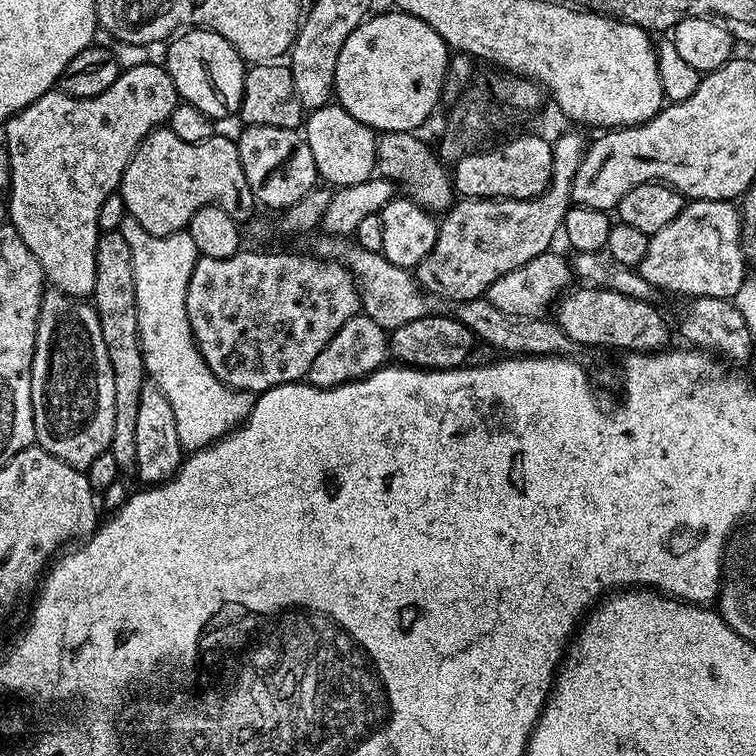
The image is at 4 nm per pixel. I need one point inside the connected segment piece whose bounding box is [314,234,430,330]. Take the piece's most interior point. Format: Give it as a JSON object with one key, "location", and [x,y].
{"location":[389,295]}

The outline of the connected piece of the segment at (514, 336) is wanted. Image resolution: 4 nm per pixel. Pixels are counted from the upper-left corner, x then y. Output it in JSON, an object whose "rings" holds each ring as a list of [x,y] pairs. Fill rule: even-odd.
{"rings":[[[487,299],[461,300],[455,305],[454,315],[471,330],[477,341],[485,340],[492,348],[497,348],[500,354],[514,356],[555,356],[568,354],[574,345],[570,337],[551,319],[535,316],[522,318],[519,314],[506,314],[497,310]]]}

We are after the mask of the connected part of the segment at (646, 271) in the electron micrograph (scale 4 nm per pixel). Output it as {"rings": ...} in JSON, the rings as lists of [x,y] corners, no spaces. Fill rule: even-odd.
{"rings":[[[688,200],[674,222],[662,226],[662,230],[648,237],[646,258],[642,258],[638,271],[661,293],[677,292],[683,298],[709,296],[727,300],[735,297],[746,275],[744,251],[740,245],[739,207],[727,200]]]}

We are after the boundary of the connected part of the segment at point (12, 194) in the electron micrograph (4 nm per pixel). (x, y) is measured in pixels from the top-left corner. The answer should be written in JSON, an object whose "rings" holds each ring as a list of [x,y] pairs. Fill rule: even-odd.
{"rings":[[[149,62],[142,66],[125,68],[121,71],[120,76],[110,86],[110,90],[102,90],[102,94],[91,96],[90,98],[78,98],[77,96],[68,96],[65,92],[53,90],[36,97],[34,102],[30,102],[20,112],[12,113],[12,116],[3,121],[4,136],[2,143],[8,147],[8,157],[10,158],[10,182],[8,183],[6,199],[8,202],[8,220],[11,227],[16,229],[17,234],[30,246],[30,254],[38,258],[38,262],[44,271],[44,279],[57,292],[65,292],[68,296],[77,298],[91,297],[96,281],[96,243],[100,237],[99,228],[99,211],[102,204],[106,202],[109,195],[115,193],[120,187],[120,180],[124,176],[126,166],[130,158],[138,150],[138,146],[145,138],[155,132],[157,128],[167,125],[170,114],[176,109],[176,105],[181,103],[180,95],[176,92],[174,82],[170,78],[167,68],[159,63]]]}

